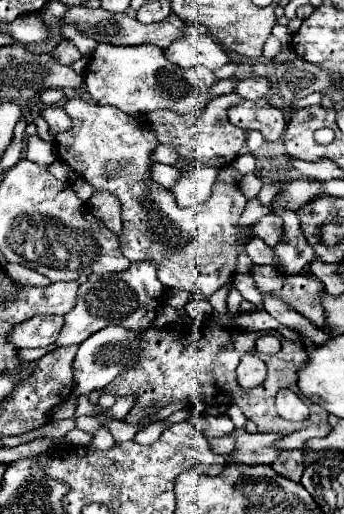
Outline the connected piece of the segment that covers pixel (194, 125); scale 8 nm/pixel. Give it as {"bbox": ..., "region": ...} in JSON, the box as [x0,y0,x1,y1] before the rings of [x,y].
{"bbox":[148,93,246,169],"region":[[[228,93],[228,95],[214,97],[204,111],[198,111],[186,117],[176,115],[174,111],[154,111],[148,115],[148,121],[156,129],[158,141],[174,145],[180,157],[220,169],[230,165],[242,153],[246,143],[246,131],[242,131],[240,127],[234,127],[228,121],[228,109],[238,105],[240,101],[242,97],[238,93]]]}

